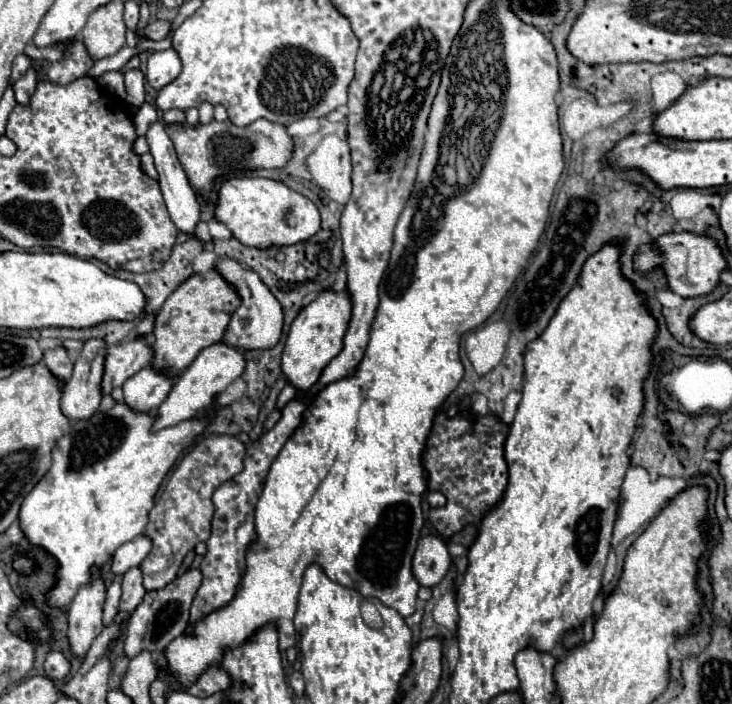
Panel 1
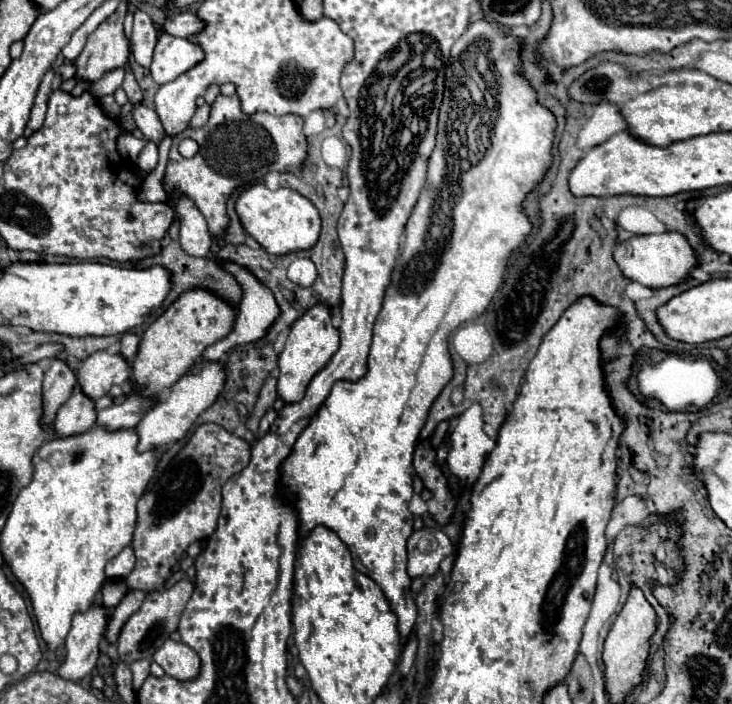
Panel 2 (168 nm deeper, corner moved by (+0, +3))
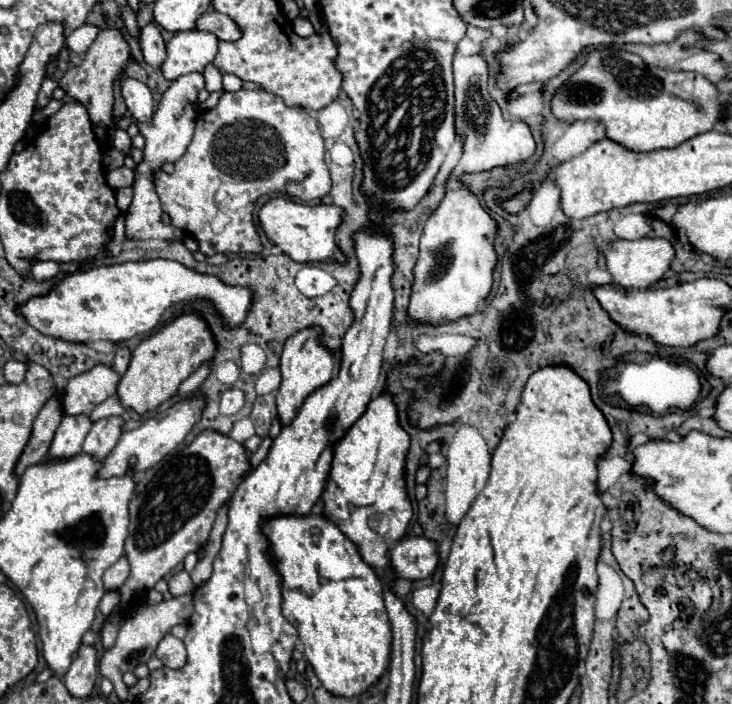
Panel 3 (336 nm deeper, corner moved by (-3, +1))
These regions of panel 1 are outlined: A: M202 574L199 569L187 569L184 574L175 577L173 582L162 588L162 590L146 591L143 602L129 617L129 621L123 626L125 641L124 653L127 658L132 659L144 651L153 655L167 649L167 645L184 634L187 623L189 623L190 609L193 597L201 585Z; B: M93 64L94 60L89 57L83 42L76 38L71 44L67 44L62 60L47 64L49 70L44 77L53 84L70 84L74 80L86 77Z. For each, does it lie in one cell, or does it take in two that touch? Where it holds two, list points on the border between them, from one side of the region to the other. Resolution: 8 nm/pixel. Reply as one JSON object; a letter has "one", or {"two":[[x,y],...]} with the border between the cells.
{"A":"one","B":"one"}

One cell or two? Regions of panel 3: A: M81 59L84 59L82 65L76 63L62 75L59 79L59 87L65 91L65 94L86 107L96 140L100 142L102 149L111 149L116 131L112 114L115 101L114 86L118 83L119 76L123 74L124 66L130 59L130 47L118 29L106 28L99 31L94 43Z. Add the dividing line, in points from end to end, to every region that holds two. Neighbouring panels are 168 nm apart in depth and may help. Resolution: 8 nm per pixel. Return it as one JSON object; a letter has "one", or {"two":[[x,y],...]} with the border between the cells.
{"A":"one"}

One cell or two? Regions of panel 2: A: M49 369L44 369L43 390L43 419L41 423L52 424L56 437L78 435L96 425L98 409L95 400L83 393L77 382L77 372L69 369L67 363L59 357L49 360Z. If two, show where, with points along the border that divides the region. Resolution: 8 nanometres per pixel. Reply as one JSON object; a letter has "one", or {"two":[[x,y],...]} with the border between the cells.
{"A":{"two":[[77,384],[72,387],[71,393],[56,410],[52,423]]}}

